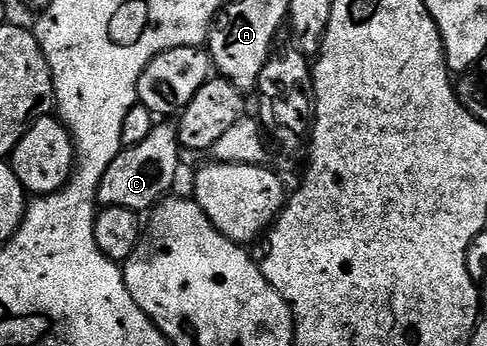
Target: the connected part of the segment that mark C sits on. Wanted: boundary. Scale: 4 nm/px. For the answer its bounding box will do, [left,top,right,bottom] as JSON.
[98,124,178,212]

